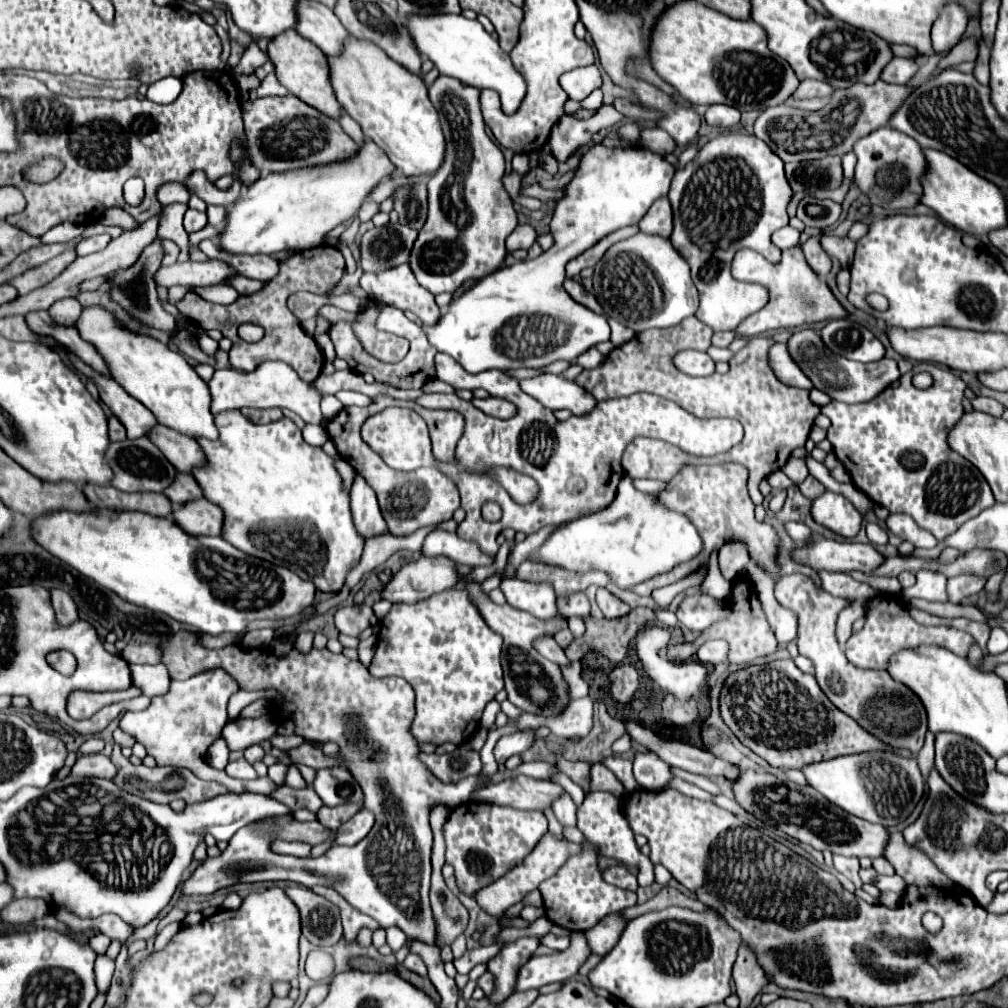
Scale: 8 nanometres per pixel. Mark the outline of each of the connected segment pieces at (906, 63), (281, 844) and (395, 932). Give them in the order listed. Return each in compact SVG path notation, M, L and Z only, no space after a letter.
M892 57L892 61L886 65L886 69L880 75L880 79L886 81L886 83L904 85L904 83L908 83L916 75L916 71L918 71L918 63L914 63L912 59Z
M274 841L272 843L272 851L274 853L284 853L284 855L296 855L296 857L306 857L310 855L312 845L308 843L300 843L300 841Z
M388 927L386 929L386 933L388 933L388 945L392 947L392 951L396 953L398 949L400 949L400 945L404 945L404 931L400 931L400 929L396 929L396 927Z

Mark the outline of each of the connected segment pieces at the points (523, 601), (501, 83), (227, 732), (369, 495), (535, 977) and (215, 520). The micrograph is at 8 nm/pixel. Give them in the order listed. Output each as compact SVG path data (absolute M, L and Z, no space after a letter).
M518 577L504 579L500 589L506 595L506 601L522 611L532 613L538 619L552 619L556 617L556 593L548 583L532 583L520 581Z
M412 13L406 17L404 23L408 25L408 33L412 33L416 51L422 57L428 57L442 75L456 77L462 83L478 89L498 91L504 113L514 113L520 107L526 95L526 83L522 75L516 73L510 57L500 49L498 39L486 33L478 21L470 21L462 15L446 15L446 13L428 15L428 17Z
M262 715L258 719L236 719L226 723L222 729L222 737L228 743L230 751L244 751L250 745L262 743L276 733L276 721L270 715Z
M356 475L354 485L352 485L350 509L352 509L352 519L354 519L354 525L356 525L356 531L360 533L360 537L372 539L382 533L388 533L386 521L378 509L376 493L372 493L372 489L368 489L366 481L360 475Z
M576 931L570 935L568 949L552 955L534 955L518 973L516 991L538 989L552 981L566 981L578 973L588 957L588 941L584 941L584 933Z
M204 497L200 501L188 501L172 511L172 519L190 535L220 535L222 533L222 509L216 509Z

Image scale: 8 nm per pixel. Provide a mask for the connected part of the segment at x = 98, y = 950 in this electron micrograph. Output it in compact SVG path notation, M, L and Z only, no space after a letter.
M98 933L98 935L94 935L94 937L90 939L90 945L92 945L92 949L94 949L96 955L104 955L106 949L108 949L108 945L110 945L110 939L108 939L106 935Z

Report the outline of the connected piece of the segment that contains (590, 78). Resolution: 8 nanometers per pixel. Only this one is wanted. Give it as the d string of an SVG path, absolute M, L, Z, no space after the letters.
M596 65L580 67L574 71L568 71L560 77L560 85L568 93L570 99L584 99L588 97L594 89L602 87L602 73Z

